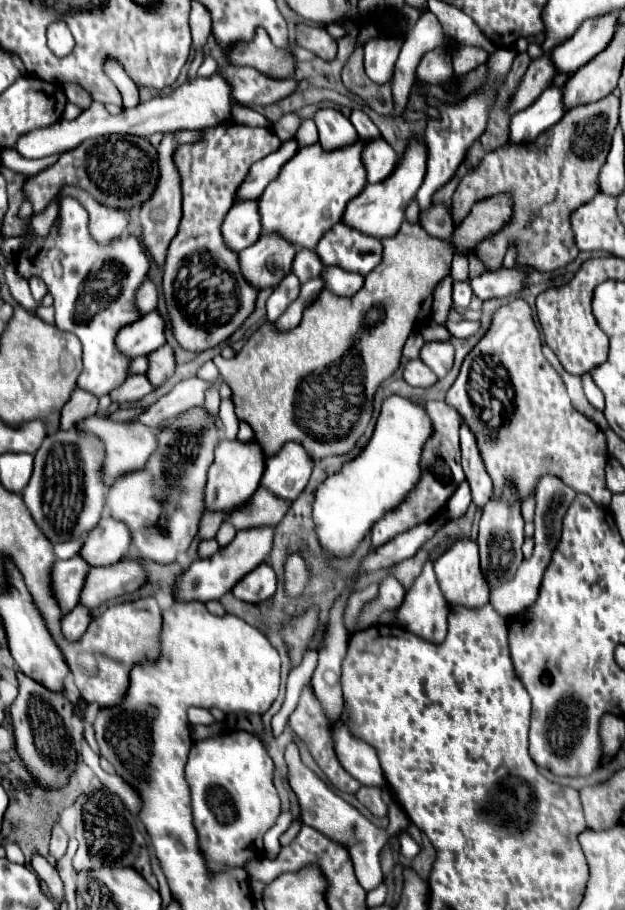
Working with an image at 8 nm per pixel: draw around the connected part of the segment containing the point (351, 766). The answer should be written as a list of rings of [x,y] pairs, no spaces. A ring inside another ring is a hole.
[[[341,716],[341,720],[333,726],[333,746],[341,766],[363,786],[384,787],[386,780],[375,750],[367,746],[367,742],[355,738],[343,722],[345,720]]]

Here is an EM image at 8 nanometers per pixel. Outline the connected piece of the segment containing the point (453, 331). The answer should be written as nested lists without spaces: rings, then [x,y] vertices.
[[[447,322],[447,330],[451,334],[451,338],[469,338],[471,334],[475,334],[479,330],[479,322]]]

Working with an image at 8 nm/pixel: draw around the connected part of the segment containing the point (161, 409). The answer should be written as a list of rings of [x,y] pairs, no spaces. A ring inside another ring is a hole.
[[[187,378],[175,384],[175,388],[165,394],[163,398],[159,398],[151,408],[147,408],[147,412],[143,416],[139,416],[135,422],[141,422],[145,426],[157,426],[161,420],[179,416],[195,406],[201,406],[205,400],[205,392],[211,386],[217,386],[221,380],[217,382],[203,382],[199,378]]]

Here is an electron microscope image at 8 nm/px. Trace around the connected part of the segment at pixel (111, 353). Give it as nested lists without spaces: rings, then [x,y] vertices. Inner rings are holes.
[[[71,196],[61,198],[59,216],[49,236],[33,236],[29,226],[23,236],[27,240],[15,256],[17,274],[25,280],[37,276],[47,284],[55,300],[57,328],[73,332],[81,340],[83,372],[77,384],[95,396],[109,394],[125,382],[131,366],[131,358],[117,350],[115,336],[123,326],[141,318],[135,306],[135,294],[149,272],[149,258],[141,242],[133,234],[123,240],[111,240],[105,246],[95,242],[89,232],[87,210]],[[105,266],[111,266],[113,272],[105,272]]]

